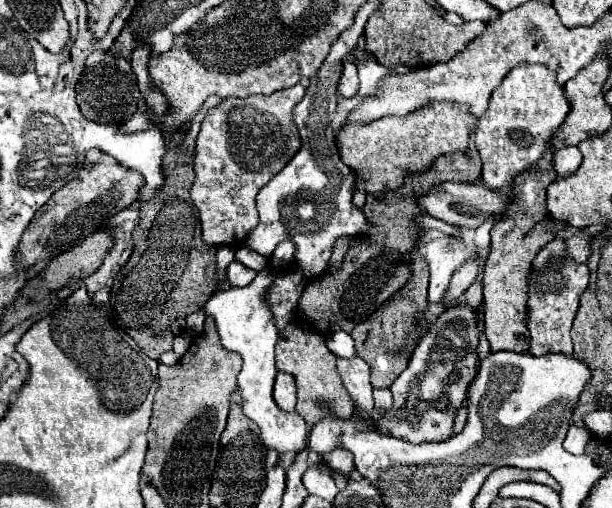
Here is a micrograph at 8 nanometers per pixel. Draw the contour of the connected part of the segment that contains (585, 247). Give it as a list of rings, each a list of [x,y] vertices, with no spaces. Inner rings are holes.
[[[581,230],[575,232],[571,238],[567,238],[567,252],[577,260],[577,262],[587,262],[587,258],[591,256],[591,238],[583,234]]]

